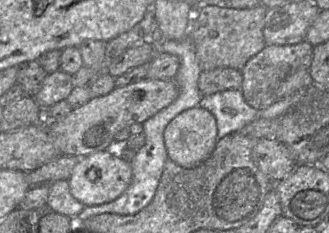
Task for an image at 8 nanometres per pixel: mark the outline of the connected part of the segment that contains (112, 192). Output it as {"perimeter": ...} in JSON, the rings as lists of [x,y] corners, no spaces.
{"perimeter":[[[118,148],[80,158],[68,179],[71,194],[85,206],[112,202],[128,188],[131,181],[131,163],[120,157]]]}

